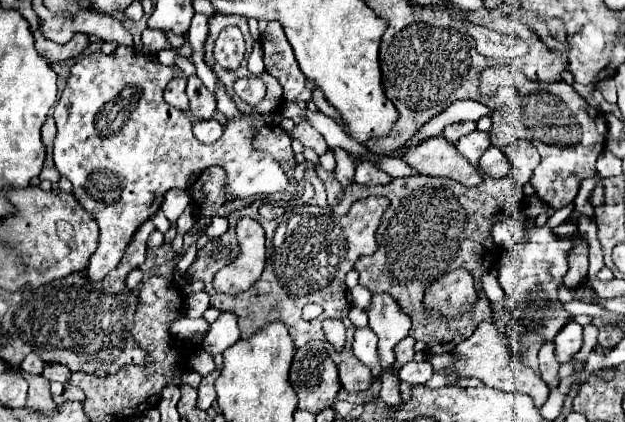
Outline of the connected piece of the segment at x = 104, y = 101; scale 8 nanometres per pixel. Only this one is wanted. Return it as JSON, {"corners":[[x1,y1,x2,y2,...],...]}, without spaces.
{"corners":[[142,45,118,47,110,55,98,51,78,59,72,65,66,89,62,91,54,107,54,121,58,127,58,135,54,139,56,169,74,185,74,197,96,219,100,227,100,245,92,255,88,269,84,271,88,279,104,279,106,273,120,263,124,249,132,241,138,227,160,209,166,191,186,189,194,175,212,165,220,165,228,175,232,175,232,179,236,179,236,199,252,195,272,195,278,191,296,193,296,187,288,183,288,177,282,171,280,163,274,161,270,153,262,153,252,147,254,135,266,125,264,119,256,115,232,117,224,129,224,135,214,145,204,145,192,133,192,119,184,111,168,105,162,97,164,87,172,77,172,67,162,65,158,57,152,57,148,51,144,51]]}

